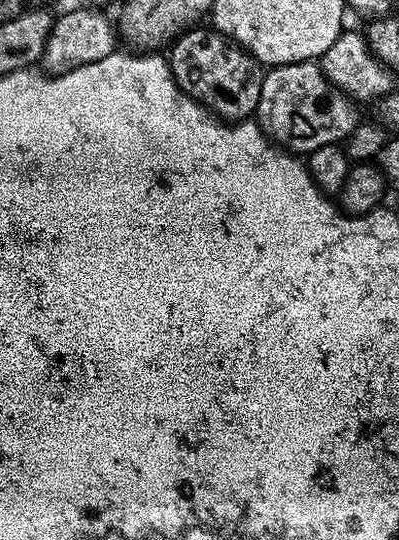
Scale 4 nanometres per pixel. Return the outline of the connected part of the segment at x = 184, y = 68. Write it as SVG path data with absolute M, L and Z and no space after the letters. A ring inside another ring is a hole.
M198 25L173 40L167 51L169 72L190 99L196 99L202 108L210 107L214 116L222 115L217 117L225 121L248 120L259 105L262 64L220 31L206 27Z

